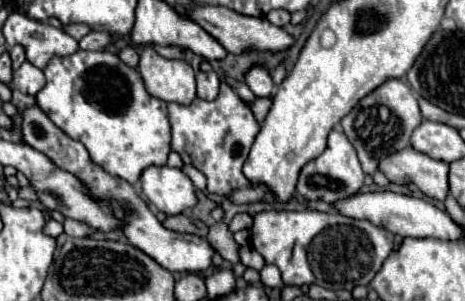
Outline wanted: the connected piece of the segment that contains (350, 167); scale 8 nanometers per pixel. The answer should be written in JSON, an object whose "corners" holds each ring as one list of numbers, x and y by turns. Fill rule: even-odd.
{"corners":[[332,131,328,135,326,151,322,155,318,155,314,161,310,161,300,171,300,179,298,179,298,187,296,189,306,199,322,199,326,203,332,203,332,201,346,199,346,197,358,193,362,185,364,185,364,171,360,167,356,149,350,145,350,141,346,141,344,133]]}

